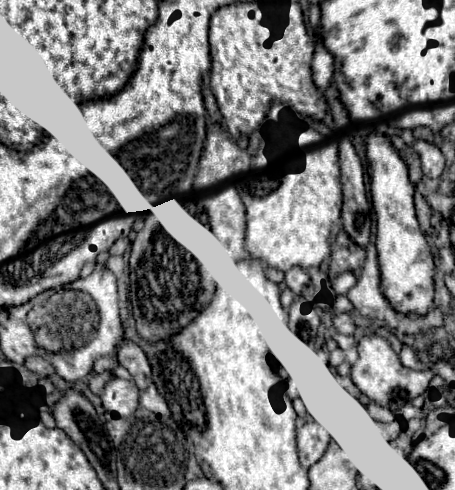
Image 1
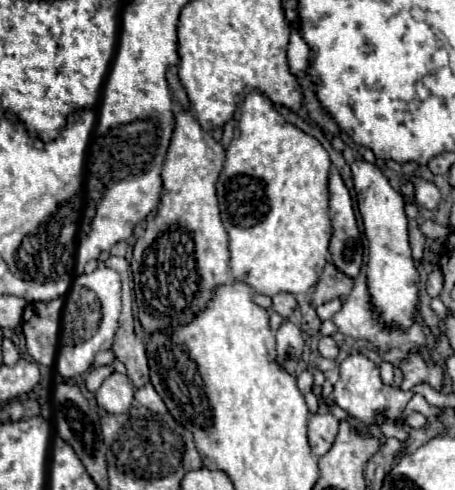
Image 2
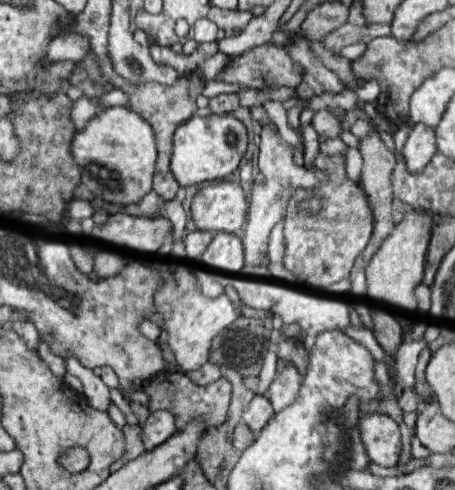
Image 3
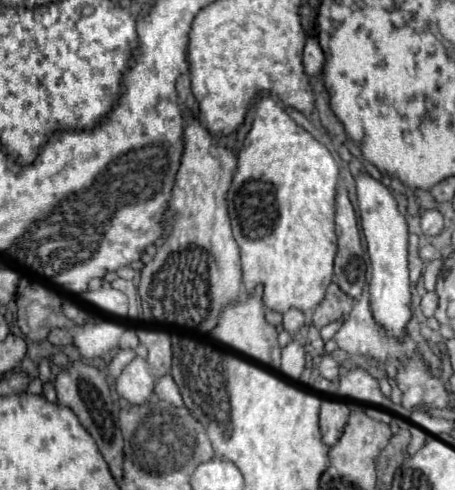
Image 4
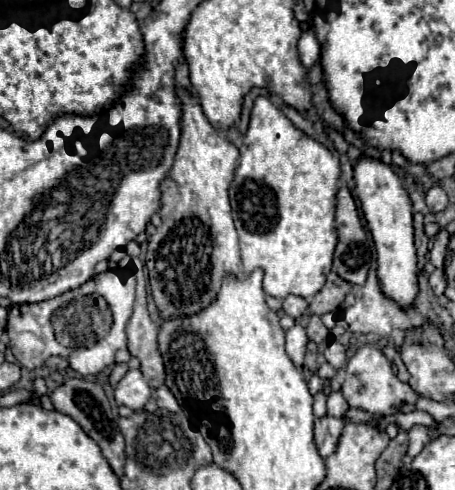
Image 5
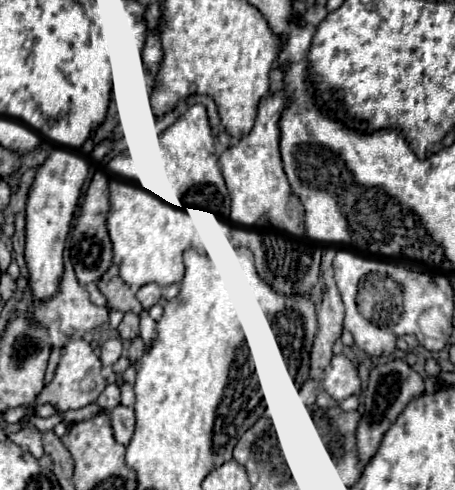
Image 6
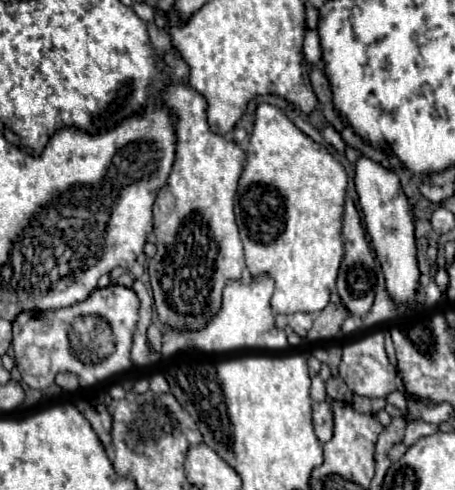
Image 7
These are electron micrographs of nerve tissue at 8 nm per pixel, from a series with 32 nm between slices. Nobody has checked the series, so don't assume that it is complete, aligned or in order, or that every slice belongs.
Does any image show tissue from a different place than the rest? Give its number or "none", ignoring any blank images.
3

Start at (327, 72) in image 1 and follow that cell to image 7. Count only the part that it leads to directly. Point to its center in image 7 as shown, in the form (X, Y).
(312, 52)

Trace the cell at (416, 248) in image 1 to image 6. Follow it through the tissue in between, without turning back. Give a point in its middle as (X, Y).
(52, 198)

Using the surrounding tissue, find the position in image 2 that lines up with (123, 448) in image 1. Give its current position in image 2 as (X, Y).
(113, 444)

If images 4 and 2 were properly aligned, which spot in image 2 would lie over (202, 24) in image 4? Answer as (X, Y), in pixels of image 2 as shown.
(188, 16)

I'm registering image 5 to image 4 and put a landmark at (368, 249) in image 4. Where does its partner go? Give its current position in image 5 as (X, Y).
(371, 232)

